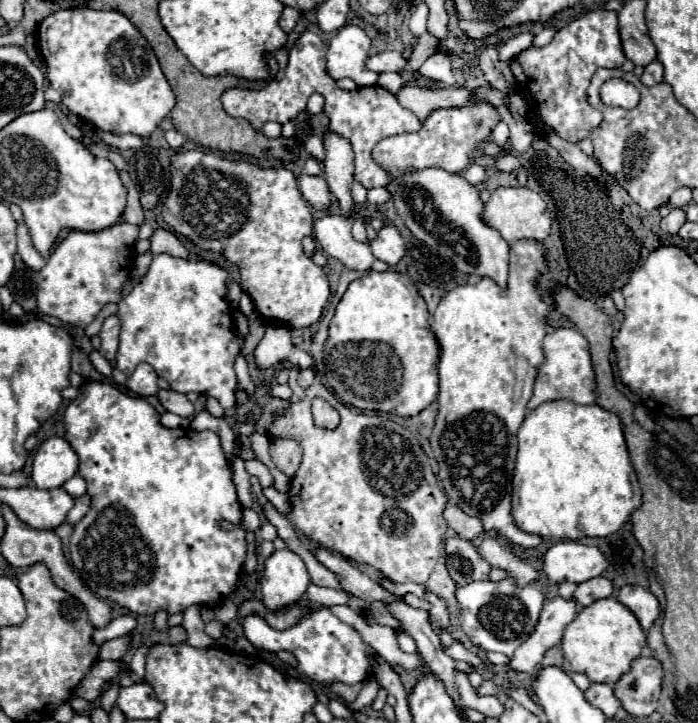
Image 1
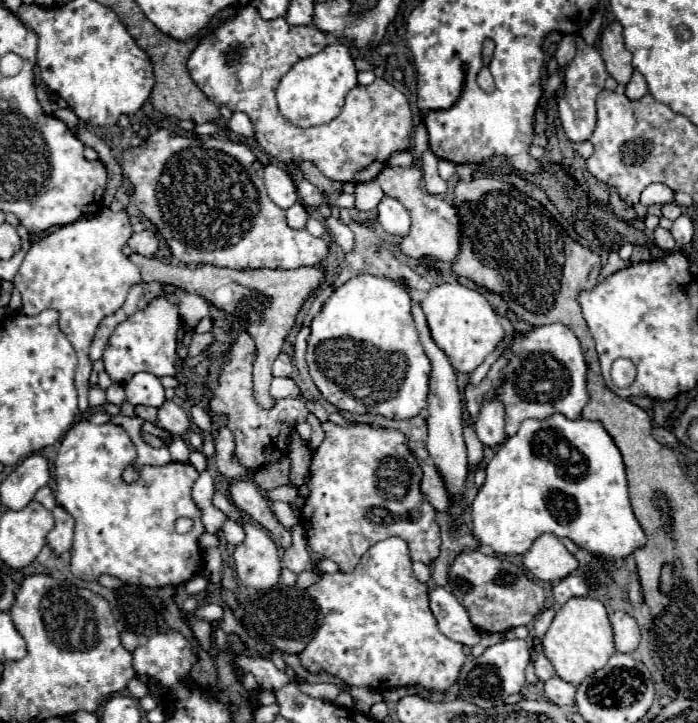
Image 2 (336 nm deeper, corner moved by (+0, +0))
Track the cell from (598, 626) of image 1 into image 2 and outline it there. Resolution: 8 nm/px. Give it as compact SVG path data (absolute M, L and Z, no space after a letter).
M589 596L567 600L555 612L551 626L543 636L543 654L553 664L555 676L571 684L581 684L587 676L603 668L607 660L615 654L611 622L607 618L605 606L599 600L593 600Z

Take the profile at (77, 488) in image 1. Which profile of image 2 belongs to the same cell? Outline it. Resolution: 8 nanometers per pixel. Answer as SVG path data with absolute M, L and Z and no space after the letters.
M43 486L41 490L37 490L37 494L35 494L35 500L37 500L39 504L43 504L47 510L53 510L53 508L57 506L57 502L55 502L55 496L53 496L53 492L51 492L51 488L49 488L49 486Z

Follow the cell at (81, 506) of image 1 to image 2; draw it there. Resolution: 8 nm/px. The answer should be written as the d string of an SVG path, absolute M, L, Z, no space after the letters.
M57 506L53 508L53 518L55 518L55 526L53 530L47 534L47 544L51 546L53 554L55 556L63 556L71 550L71 544L73 544L73 520L71 520L71 514Z

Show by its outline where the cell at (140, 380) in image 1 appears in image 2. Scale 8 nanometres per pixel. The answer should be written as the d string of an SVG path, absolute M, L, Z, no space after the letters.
M149 372L135 374L129 382L125 382L123 388L127 394L127 402L133 406L145 404L145 406L159 408L165 402L165 388L161 386L159 378Z

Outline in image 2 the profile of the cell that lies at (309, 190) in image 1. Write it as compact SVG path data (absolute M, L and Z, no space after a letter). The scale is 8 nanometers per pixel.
M267 164L263 170L263 180L265 180L265 188L267 188L269 198L275 204L279 204L281 208L289 208L299 200L295 186L291 184L291 178L287 176L287 172L281 166Z

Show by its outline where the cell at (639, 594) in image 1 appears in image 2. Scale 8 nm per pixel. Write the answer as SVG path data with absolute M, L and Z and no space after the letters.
M625 612L611 614L611 628L613 628L617 652L631 654L639 646L639 628L629 614Z

